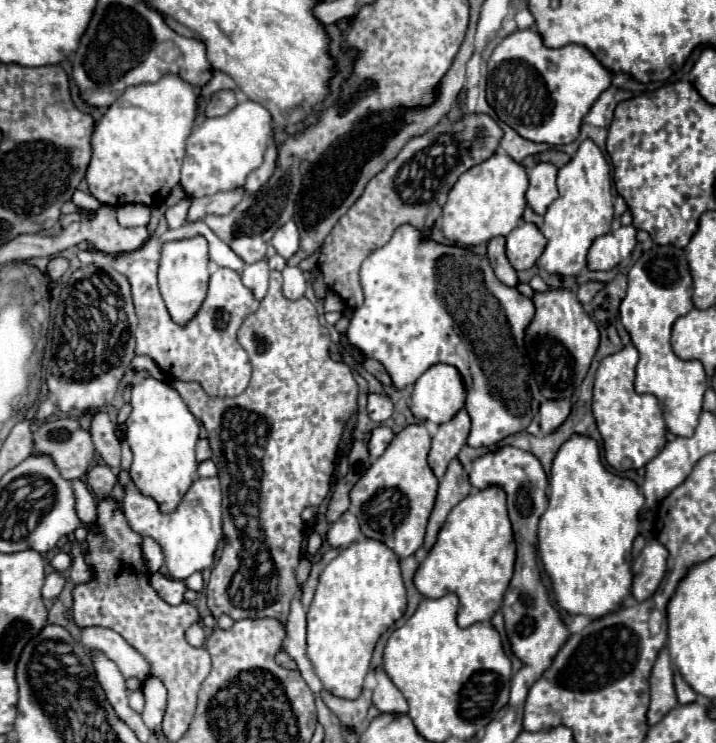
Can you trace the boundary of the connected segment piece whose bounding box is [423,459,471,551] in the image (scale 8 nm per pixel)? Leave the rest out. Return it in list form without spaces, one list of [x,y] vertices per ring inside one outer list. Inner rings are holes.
[[[453,459],[447,473],[439,481],[439,493],[435,499],[435,509],[429,517],[429,525],[427,525],[427,533],[425,533],[425,543],[423,543],[425,551],[429,551],[435,545],[439,527],[445,523],[445,519],[447,519],[449,511],[455,507],[455,503],[465,499],[469,493],[471,493],[469,477],[463,471],[461,463],[457,459]]]

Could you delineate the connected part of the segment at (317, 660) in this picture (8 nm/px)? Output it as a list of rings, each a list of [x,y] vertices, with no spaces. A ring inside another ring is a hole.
[[[355,541],[323,569],[307,613],[307,657],[327,691],[343,699],[361,695],[375,643],[403,615],[405,607],[399,557],[381,541]]]

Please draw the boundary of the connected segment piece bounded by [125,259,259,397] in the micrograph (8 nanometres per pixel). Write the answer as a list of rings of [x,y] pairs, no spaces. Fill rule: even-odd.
[[[141,259],[133,263],[125,275],[129,277],[131,283],[137,317],[151,315],[139,317],[139,327],[135,333],[137,337],[135,355],[149,355],[167,377],[179,381],[195,381],[211,397],[235,397],[247,389],[251,379],[251,363],[247,351],[237,341],[237,331],[243,325],[243,319],[247,319],[247,315],[259,309],[259,301],[241,283],[239,273],[225,267],[217,269],[209,279],[207,299],[203,301],[199,313],[185,327],[175,325],[169,317],[169,311],[157,289],[155,261]]]

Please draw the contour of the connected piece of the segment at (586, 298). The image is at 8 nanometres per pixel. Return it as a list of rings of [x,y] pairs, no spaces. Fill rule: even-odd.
[[[587,281],[587,283],[583,283],[583,285],[579,287],[577,299],[579,299],[581,303],[589,303],[589,301],[595,297],[595,293],[597,293],[599,289],[603,289],[603,287],[605,287],[605,283],[601,283],[601,281]]]

